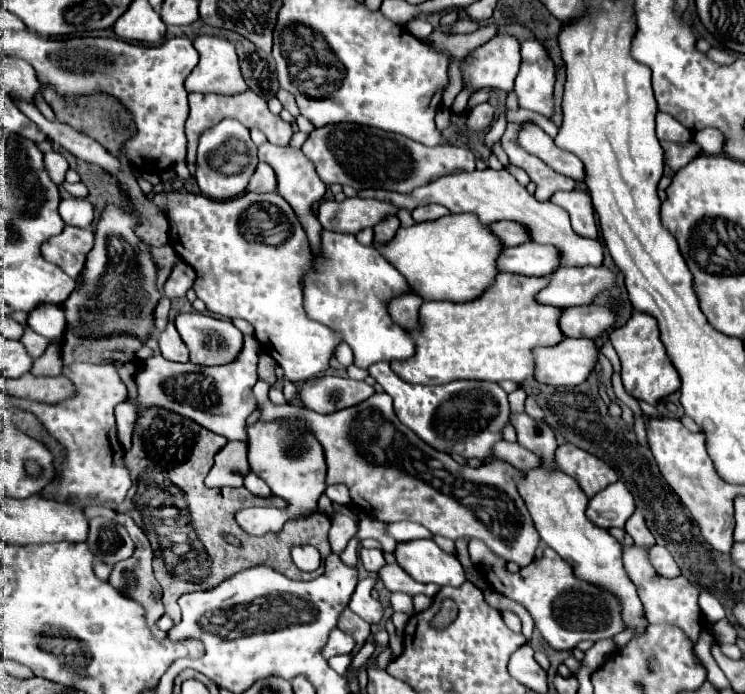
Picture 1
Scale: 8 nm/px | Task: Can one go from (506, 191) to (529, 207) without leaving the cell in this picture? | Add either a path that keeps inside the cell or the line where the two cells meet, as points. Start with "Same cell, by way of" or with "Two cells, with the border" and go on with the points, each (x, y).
Same cell, by way of (517, 203)

